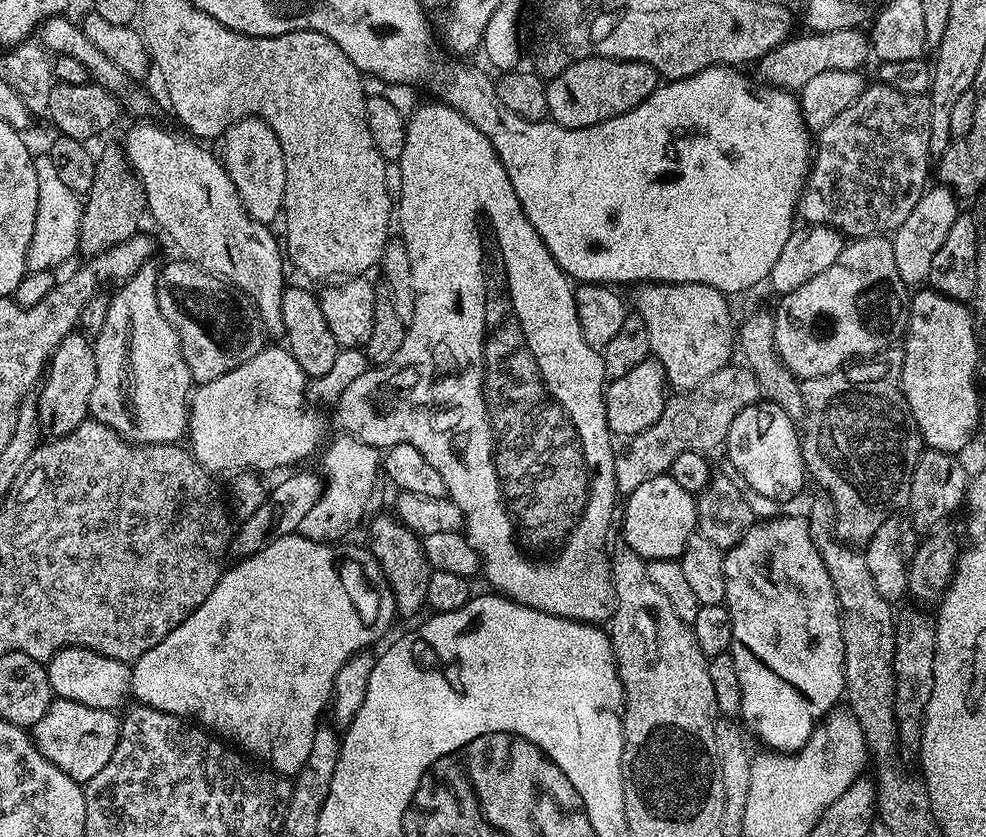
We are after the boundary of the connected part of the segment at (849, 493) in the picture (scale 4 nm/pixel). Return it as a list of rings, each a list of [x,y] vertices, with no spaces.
[[[880,354],[875,358],[865,359],[863,362],[852,362],[847,366],[839,368],[836,372],[831,372],[825,376],[815,376],[801,383],[802,402],[805,406],[804,417],[802,419],[802,447],[804,450],[804,467],[807,475],[812,476],[825,488],[827,499],[832,502],[834,513],[834,535],[836,539],[849,546],[866,546],[870,538],[874,538],[874,530],[886,522],[886,518],[897,515],[901,510],[907,509],[910,498],[910,482],[914,474],[914,466],[918,462],[922,451],[922,441],[920,431],[912,417],[910,406],[904,397],[904,391],[900,385],[900,369],[897,361],[892,361],[888,354]]]

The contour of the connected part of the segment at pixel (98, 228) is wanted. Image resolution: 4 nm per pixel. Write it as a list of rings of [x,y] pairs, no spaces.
[[[123,147],[108,148],[96,156],[94,186],[90,186],[83,205],[79,251],[85,252],[85,257],[102,254],[141,231],[140,219],[145,219],[148,203],[142,182],[128,164]]]

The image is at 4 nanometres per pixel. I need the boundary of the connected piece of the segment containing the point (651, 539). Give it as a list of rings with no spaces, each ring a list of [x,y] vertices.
[[[670,474],[655,476],[638,486],[626,498],[628,504],[624,508],[624,536],[623,543],[630,546],[630,550],[638,553],[644,561],[649,560],[675,560],[684,553],[686,542],[697,531],[696,527],[696,496],[691,492],[682,490],[678,482]]]

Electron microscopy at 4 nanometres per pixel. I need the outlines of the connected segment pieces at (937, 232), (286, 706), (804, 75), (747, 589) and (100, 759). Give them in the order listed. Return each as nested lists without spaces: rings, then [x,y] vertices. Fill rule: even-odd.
[[[943,186],[929,187],[918,198],[918,206],[910,210],[906,222],[891,233],[890,239],[894,246],[894,262],[898,265],[898,274],[902,282],[909,286],[923,285],[930,274],[930,266],[934,262],[934,254],[946,242],[946,234],[950,234],[950,226],[962,214],[961,201],[956,193]]]
[[[299,534],[282,536],[268,542],[252,556],[243,557],[233,568],[231,565],[220,577],[218,586],[210,590],[210,598],[206,598],[206,602],[202,602],[202,606],[198,606],[198,610],[194,610],[190,618],[186,618],[177,628],[170,630],[170,634],[166,634],[166,638],[162,638],[162,642],[158,642],[154,650],[146,650],[146,654],[142,654],[142,658],[138,658],[131,665],[131,695],[137,696],[140,699],[137,701],[141,705],[157,708],[175,716],[191,718],[197,725],[211,730],[217,737],[223,738],[229,745],[247,754],[253,761],[267,766],[273,773],[281,777],[295,777],[296,772],[302,770],[302,762],[306,762],[306,757],[310,755],[314,734],[322,724],[320,715],[323,714],[324,708],[326,712],[332,699],[332,683],[338,670],[346,666],[351,656],[357,656],[358,653],[371,649],[373,647],[371,644],[378,643],[387,634],[392,619],[397,619],[398,616],[392,591],[374,554],[368,551],[367,547],[360,545],[359,548],[356,544],[348,543],[352,542],[319,544],[317,540]]]
[[[843,28],[829,32],[813,32],[797,35],[761,56],[758,67],[775,87],[786,90],[799,90],[814,78],[814,74],[826,74],[826,70],[846,70],[854,72],[863,69],[863,64],[870,60],[870,40],[863,36],[860,28]],[[797,39],[797,40],[796,40]]]
[[[784,514],[753,523],[751,530],[725,551],[724,569],[724,604],[732,619],[732,639],[752,651],[752,684],[760,695],[744,695],[740,716],[747,731],[751,735],[753,732],[765,749],[791,754],[812,737],[816,725],[845,695],[844,643],[834,582],[830,582],[830,574],[812,540],[809,525],[796,516]]]
[[[53,699],[46,714],[35,724],[36,749],[58,770],[70,774],[70,778],[87,782],[110,762],[114,746],[118,746],[122,720],[115,711],[106,708],[82,706],[73,700]]]

